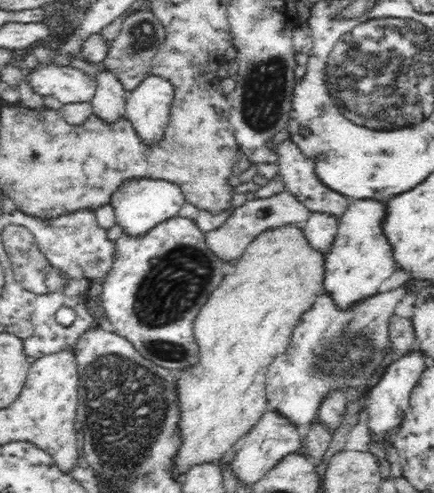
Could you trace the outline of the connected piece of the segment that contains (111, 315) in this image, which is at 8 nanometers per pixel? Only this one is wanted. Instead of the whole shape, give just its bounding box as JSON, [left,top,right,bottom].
[99,216,225,371]

